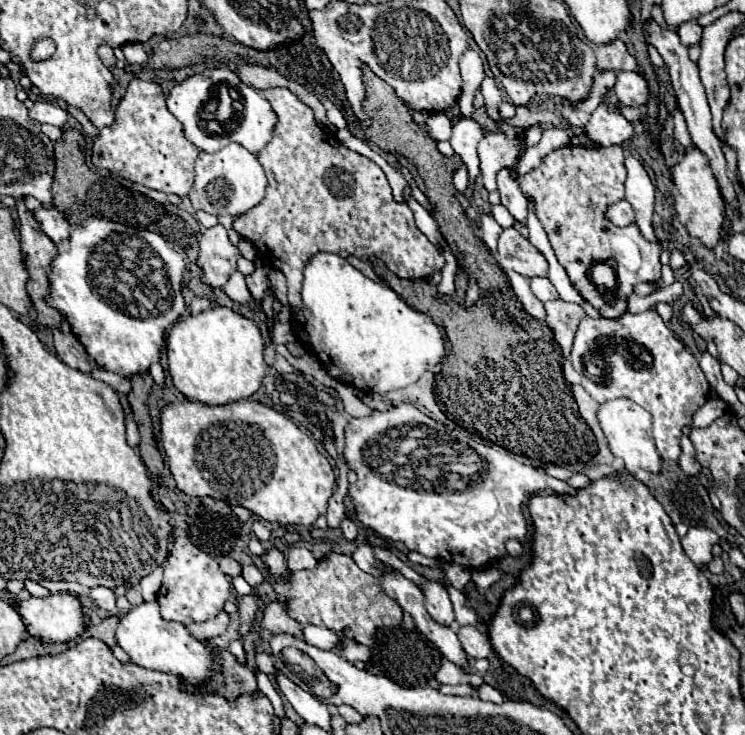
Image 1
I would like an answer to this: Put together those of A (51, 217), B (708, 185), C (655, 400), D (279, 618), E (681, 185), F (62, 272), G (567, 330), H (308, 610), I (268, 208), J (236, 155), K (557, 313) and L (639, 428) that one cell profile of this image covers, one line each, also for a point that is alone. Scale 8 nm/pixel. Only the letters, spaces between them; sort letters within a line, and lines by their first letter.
A
B E
C
D
F
G K
H
I
J
L

